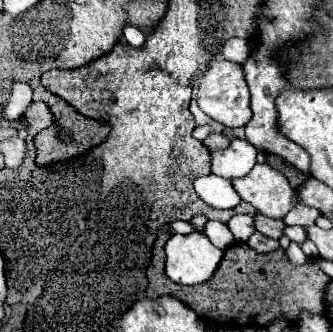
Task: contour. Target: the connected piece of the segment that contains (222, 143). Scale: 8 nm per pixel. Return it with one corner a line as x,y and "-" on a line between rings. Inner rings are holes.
212,133
212,135
204,141
204,145
208,147
208,151
218,151
218,149
226,149
226,147
230,145
230,139
228,139
226,135
216,135
216,133

